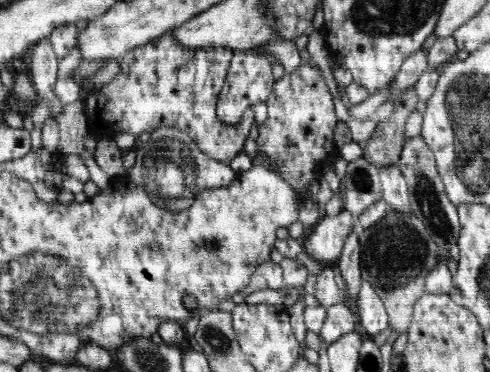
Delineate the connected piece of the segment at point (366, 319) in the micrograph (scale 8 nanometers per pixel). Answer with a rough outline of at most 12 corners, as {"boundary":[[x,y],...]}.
{"boundary":[[368,282],[360,284],[358,322],[373,336],[389,329],[385,305]]}

